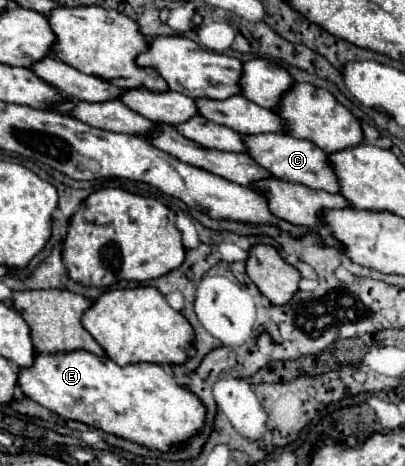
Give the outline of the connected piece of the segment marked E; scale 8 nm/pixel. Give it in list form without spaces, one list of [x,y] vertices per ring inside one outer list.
[[[87,350],[55,352],[55,354],[37,352],[29,368],[19,368],[17,384],[27,398],[39,402],[41,406],[49,408],[51,412],[63,418],[85,422],[93,428],[121,436],[125,440],[137,442],[153,450],[169,450],[171,446],[179,446],[181,442],[185,442],[189,436],[197,432],[197,428],[203,424],[205,418],[205,406],[199,402],[195,394],[191,394],[187,388],[179,386],[173,380],[173,374],[167,366],[149,364],[149,362],[117,366],[111,358],[95,356]]]

